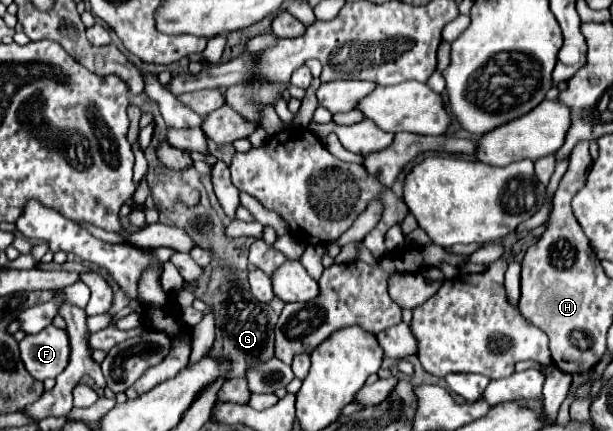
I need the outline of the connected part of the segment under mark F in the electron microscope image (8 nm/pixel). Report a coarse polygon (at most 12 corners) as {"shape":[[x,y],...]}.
{"shape":[[53,325],[19,347],[39,381],[57,377],[71,357],[67,331]]}

